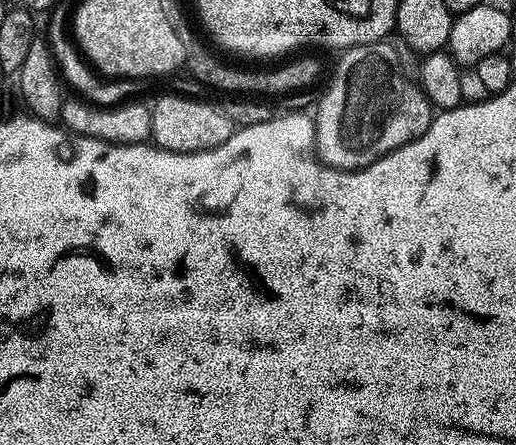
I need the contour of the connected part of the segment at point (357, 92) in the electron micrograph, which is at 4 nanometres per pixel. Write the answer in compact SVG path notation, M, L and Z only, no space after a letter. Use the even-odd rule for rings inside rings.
M390 42L357 44L341 53L338 65L330 76L326 93L318 100L318 113L313 113L314 151L327 168L357 170L368 167L394 148L412 142L430 125L432 105L413 79L406 77L402 60Z

